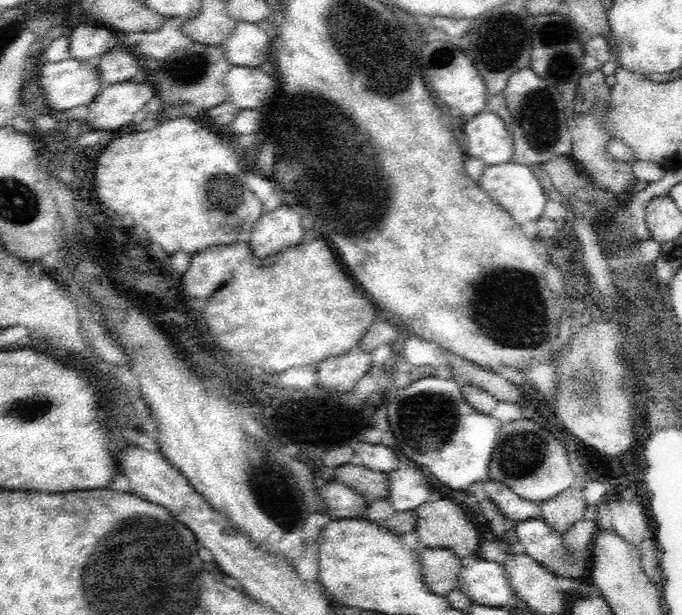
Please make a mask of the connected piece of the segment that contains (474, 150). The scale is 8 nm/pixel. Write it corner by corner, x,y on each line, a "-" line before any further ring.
480,112
464,126
468,156
482,160
486,166
512,162
514,134
504,118
494,112

